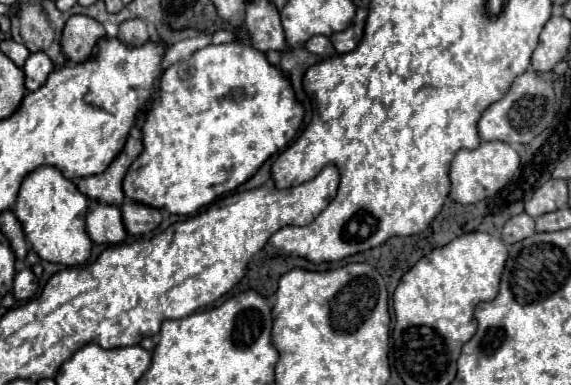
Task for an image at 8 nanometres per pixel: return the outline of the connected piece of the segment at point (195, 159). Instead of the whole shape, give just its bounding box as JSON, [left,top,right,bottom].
[123,42,303,214]

